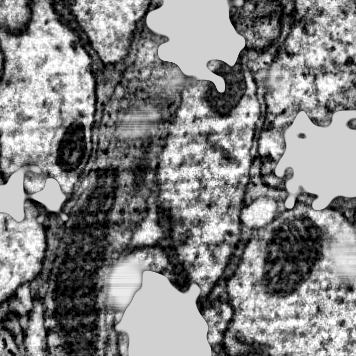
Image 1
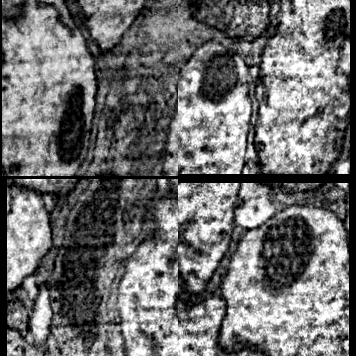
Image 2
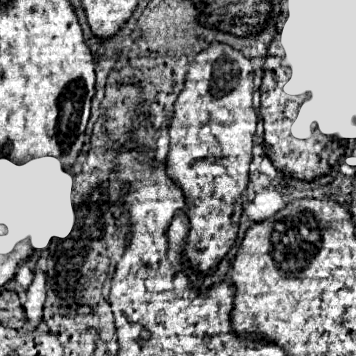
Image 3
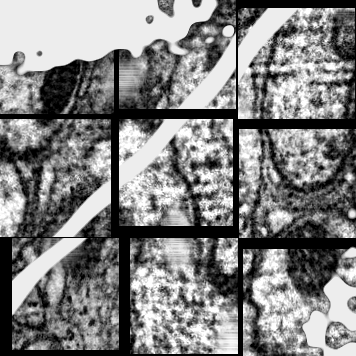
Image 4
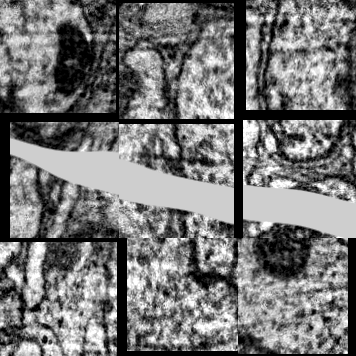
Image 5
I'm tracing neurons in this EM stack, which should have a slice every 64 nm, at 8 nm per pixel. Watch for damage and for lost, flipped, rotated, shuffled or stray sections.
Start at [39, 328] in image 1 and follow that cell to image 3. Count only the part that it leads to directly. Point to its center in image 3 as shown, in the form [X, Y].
[36, 295]

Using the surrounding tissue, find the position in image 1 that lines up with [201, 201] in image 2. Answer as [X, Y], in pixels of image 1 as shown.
[209, 197]

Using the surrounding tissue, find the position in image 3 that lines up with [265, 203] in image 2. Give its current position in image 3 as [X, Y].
[273, 199]

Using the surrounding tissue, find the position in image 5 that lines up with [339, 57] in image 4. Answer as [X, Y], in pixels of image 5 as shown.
[347, 16]

